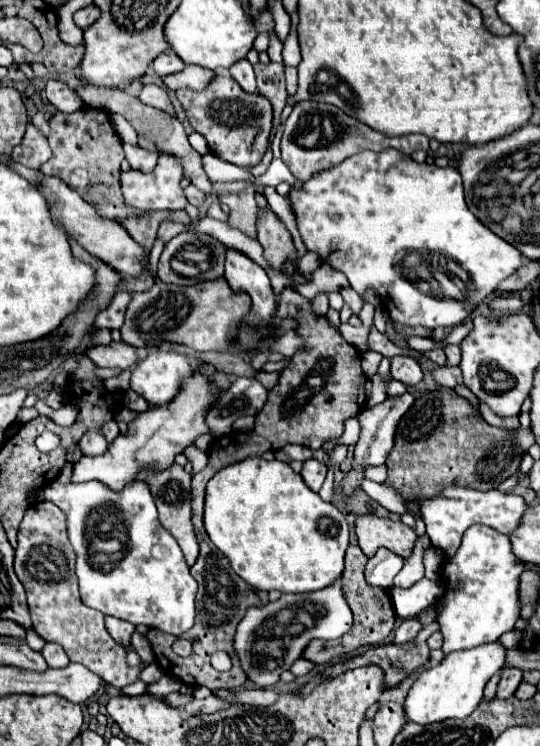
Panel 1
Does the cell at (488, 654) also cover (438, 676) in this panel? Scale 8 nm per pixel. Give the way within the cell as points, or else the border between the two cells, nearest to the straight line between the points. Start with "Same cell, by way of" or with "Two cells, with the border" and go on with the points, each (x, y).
Same cell, by way of (470, 656)

